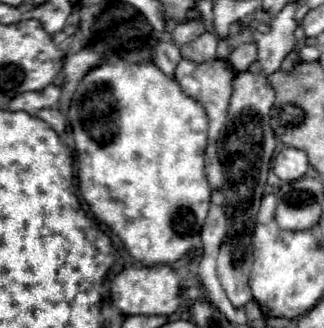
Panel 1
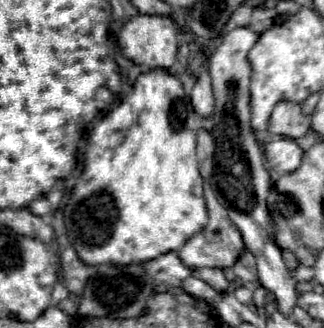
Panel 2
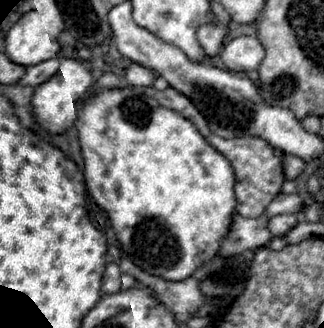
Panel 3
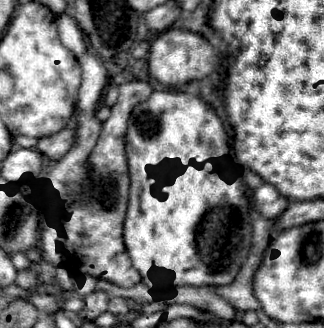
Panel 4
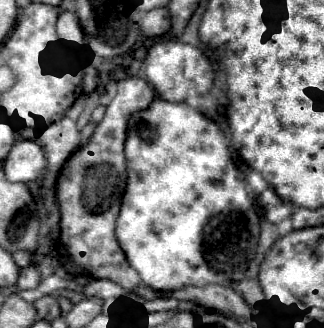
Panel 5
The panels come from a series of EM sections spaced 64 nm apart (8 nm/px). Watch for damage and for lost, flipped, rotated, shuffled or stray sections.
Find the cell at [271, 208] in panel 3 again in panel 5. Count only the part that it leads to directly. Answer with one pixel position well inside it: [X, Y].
[82, 314]

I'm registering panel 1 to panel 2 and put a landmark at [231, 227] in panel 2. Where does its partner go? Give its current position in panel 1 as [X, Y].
[230, 97]

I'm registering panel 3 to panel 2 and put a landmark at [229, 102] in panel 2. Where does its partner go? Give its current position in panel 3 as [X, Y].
[161, 59]

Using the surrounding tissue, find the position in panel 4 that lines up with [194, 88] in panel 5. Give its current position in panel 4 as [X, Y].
[197, 81]

